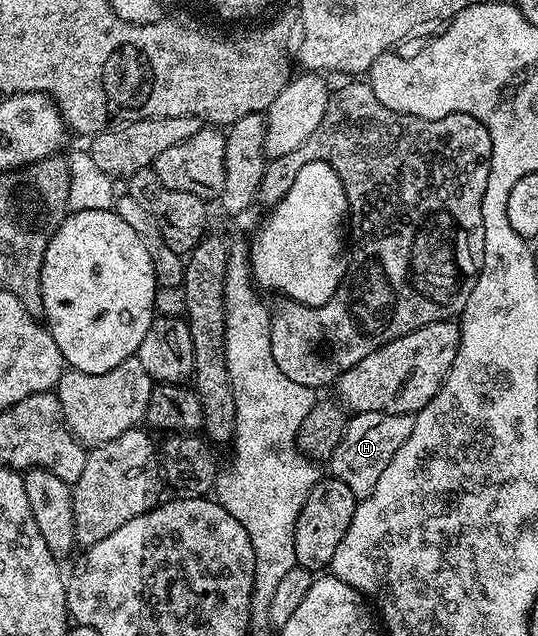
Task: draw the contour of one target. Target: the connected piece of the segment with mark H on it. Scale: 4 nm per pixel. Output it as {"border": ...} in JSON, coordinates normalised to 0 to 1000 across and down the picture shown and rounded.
{"border":[[[695,646],[658,651],[641,667],[638,693],[630,693],[619,720],[610,723],[608,734],[619,739],[613,741],[617,752],[638,756],[638,763],[645,763],[645,769],[652,769],[652,775],[667,788],[690,781],[690,774],[697,770],[697,761],[703,759],[712,737],[719,737],[727,719],[734,719],[734,712],[742,712],[742,700],[749,700],[749,693],[757,693],[757,687],[764,687],[766,673],[768,653],[729,653],[727,649],[697,649]]]}

